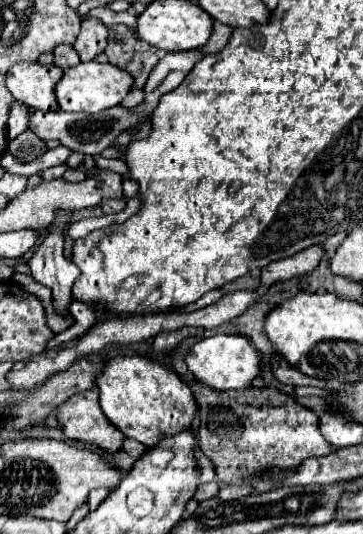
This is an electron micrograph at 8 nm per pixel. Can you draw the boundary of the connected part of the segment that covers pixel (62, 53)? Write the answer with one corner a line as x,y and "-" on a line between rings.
55,46
53,58
55,58
55,64
61,66
61,70
67,70
69,66
77,66
81,62
73,46

